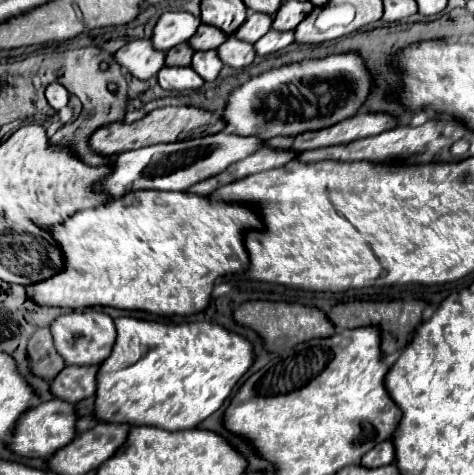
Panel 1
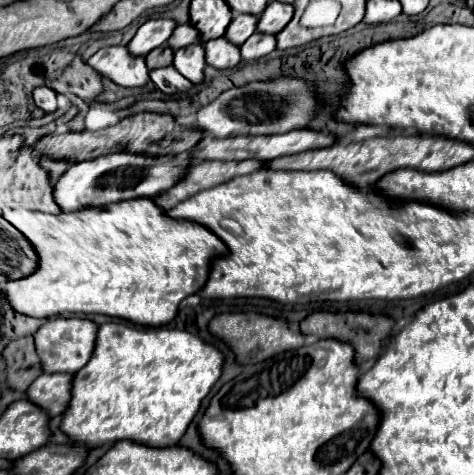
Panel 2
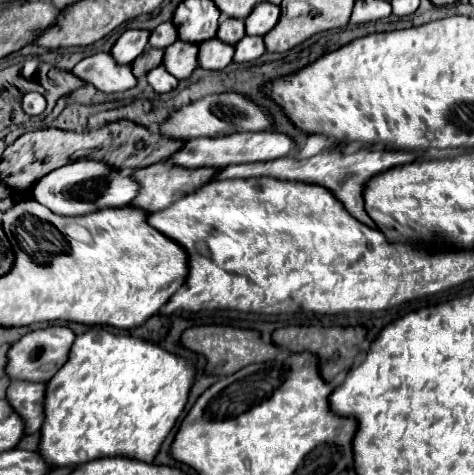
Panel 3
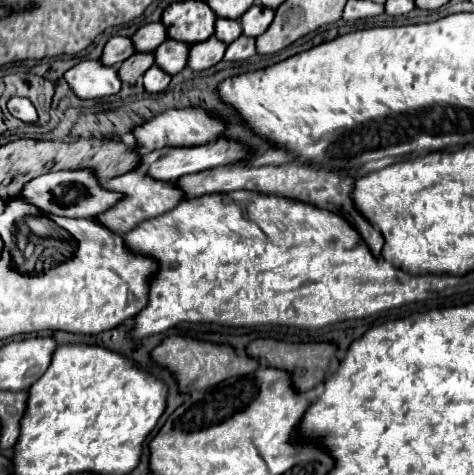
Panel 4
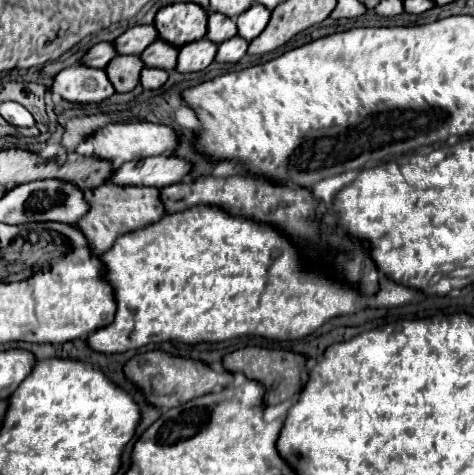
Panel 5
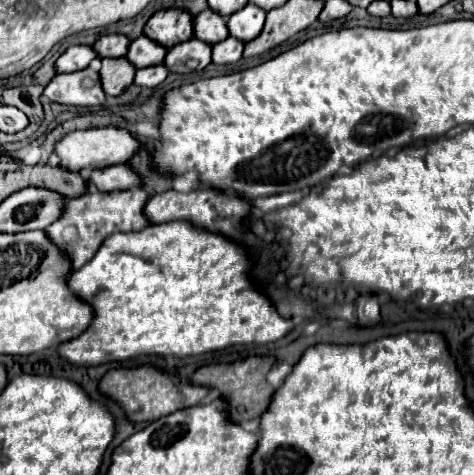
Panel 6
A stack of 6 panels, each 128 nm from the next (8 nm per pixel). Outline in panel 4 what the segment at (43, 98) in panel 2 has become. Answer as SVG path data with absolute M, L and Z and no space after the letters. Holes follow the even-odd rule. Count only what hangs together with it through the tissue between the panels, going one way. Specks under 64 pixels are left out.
M14 96L8 102L8 110L12 112L12 116L16 116L22 122L36 122L38 120L38 112L36 106L32 104L32 100L24 98L24 96Z

